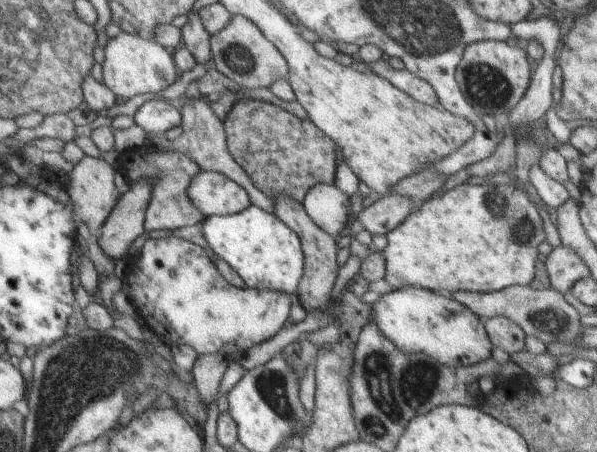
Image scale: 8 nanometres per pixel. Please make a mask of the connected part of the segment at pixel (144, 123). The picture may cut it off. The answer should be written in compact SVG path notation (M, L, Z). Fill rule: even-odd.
M164 98L146 101L134 115L135 124L142 130L157 135L182 125L180 103Z

